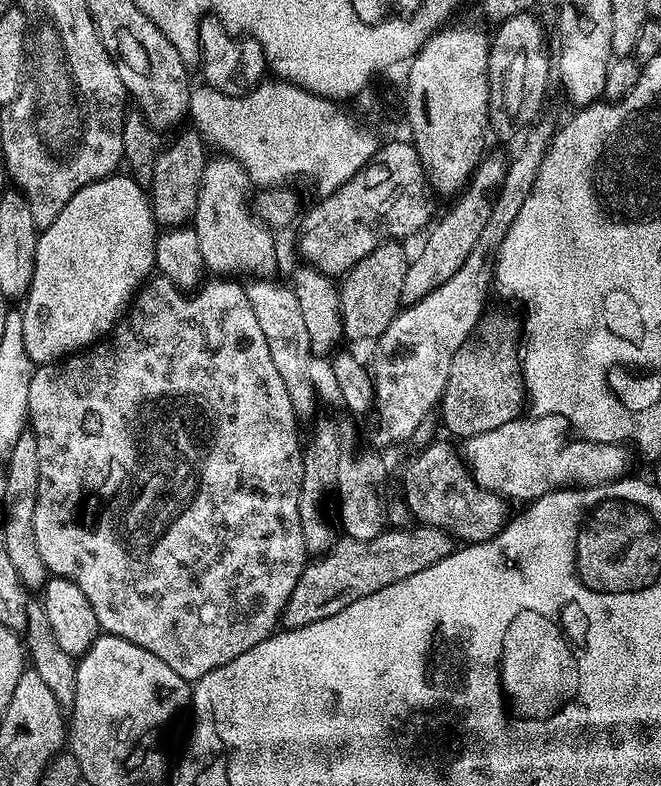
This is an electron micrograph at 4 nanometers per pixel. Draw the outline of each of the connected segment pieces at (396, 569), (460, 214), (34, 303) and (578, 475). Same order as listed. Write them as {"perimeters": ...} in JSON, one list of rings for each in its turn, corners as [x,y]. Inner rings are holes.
{"perimeters":[[[[420,524],[416,528],[396,526],[378,534],[378,538],[369,540],[337,539],[327,552],[317,555],[313,562],[305,563],[298,582],[284,606],[282,624],[285,629],[301,628],[310,622],[318,622],[322,618],[330,618],[338,614],[338,610],[346,610],[350,602],[358,602],[358,598],[366,598],[366,594],[374,594],[402,578],[410,578],[410,574],[418,574],[418,570],[426,570],[434,562],[446,558],[454,550],[453,537],[443,528],[435,528],[429,524]]],[[[488,154],[481,159],[479,166],[472,171],[472,177],[468,179],[468,183],[449,203],[453,204],[449,206],[448,213],[440,221],[437,219],[427,229],[420,253],[409,259],[406,276],[402,282],[402,297],[419,298],[434,291],[439,284],[451,278],[454,270],[458,270],[458,266],[462,266],[470,250],[474,250],[478,242],[478,234],[482,234],[486,222],[490,222],[490,214],[494,210],[494,202],[500,194],[507,169],[508,160],[505,157]]],[[[113,174],[107,176],[105,180],[96,180],[92,184],[87,184],[66,206],[62,206],[62,214],[50,222],[50,226],[39,233],[36,242],[36,261],[34,262],[34,278],[28,287],[27,296],[22,300],[22,342],[26,342],[26,354],[32,360],[33,365],[51,364],[58,360],[63,360],[65,356],[81,351],[108,335],[116,327],[118,321],[127,313],[135,295],[140,291],[142,285],[153,275],[156,259],[154,250],[156,249],[156,238],[158,235],[158,225],[152,216],[152,206],[150,196],[147,191],[131,175]]],[[[533,415],[532,420],[524,419],[511,420],[506,426],[498,426],[498,430],[486,430],[486,434],[470,436],[463,441],[466,468],[472,479],[487,492],[512,502],[531,502],[558,488],[607,484],[625,475],[628,456],[621,445],[599,444],[587,438],[576,438],[573,444],[564,444],[564,417]]]]}

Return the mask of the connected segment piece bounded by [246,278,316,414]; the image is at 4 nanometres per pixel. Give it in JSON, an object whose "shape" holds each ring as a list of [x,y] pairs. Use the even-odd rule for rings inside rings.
{"shape":[[[272,278],[249,280],[252,281],[247,281],[246,291],[250,298],[250,306],[254,306],[254,315],[258,317],[258,327],[262,329],[262,334],[266,338],[270,358],[274,358],[274,367],[282,377],[282,382],[286,382],[286,394],[290,394],[290,402],[298,414],[310,412],[316,402],[316,388],[312,385],[311,374],[308,373],[309,357],[306,350],[310,349],[310,338],[306,334],[298,298],[294,298],[287,283],[275,284],[275,279]]]}

